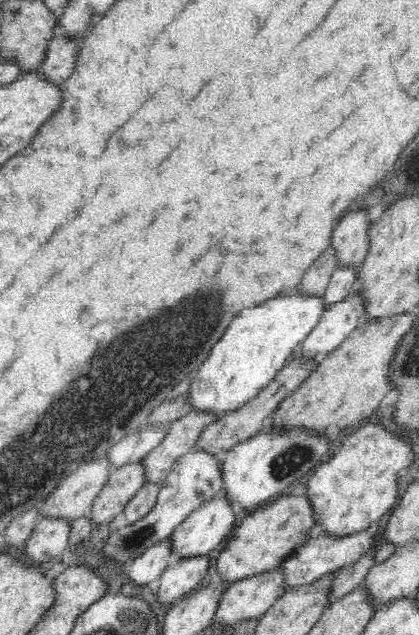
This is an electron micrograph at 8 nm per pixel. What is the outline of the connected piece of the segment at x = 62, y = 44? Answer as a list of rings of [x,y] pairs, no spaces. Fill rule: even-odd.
[[[59,29],[55,31],[55,35],[46,42],[43,60],[35,73],[41,75],[46,82],[52,85],[61,86],[63,80],[70,77],[81,41],[82,39],[69,41],[59,36]]]

